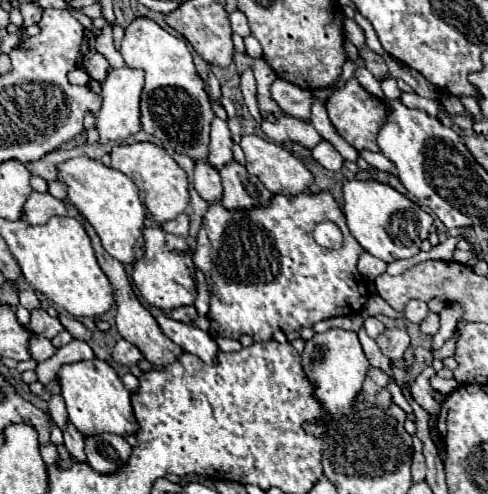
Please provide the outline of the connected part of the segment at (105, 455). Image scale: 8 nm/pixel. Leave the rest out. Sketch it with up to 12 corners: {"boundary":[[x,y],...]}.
{"boundary":[[122,435],[86,437],[86,461],[112,473],[130,457]]}

